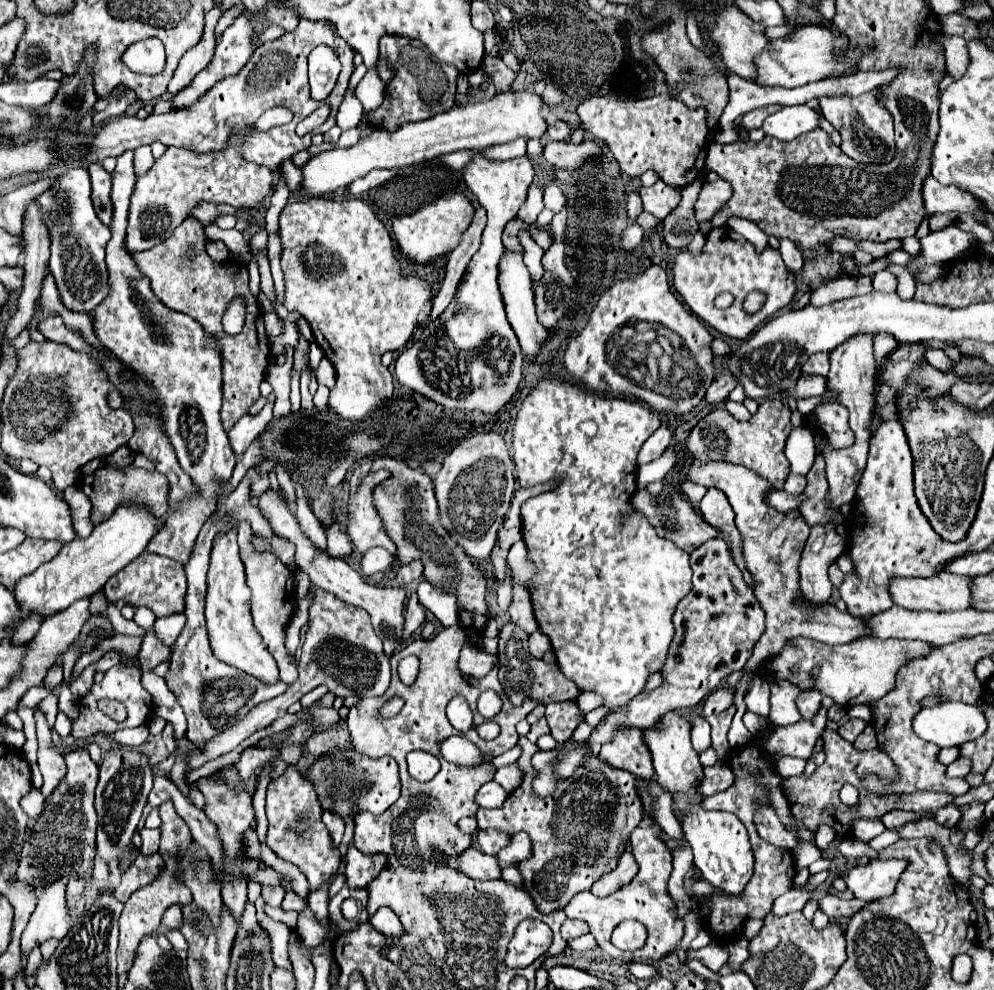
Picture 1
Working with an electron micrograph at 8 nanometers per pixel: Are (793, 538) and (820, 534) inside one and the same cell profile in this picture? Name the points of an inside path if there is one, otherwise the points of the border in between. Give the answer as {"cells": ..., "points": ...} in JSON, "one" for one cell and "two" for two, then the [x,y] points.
{"cells":"two","points":[[811,527],[810,535],[802,550],[798,566],[801,597],[803,597],[805,603],[813,603],[813,605],[828,603]]}

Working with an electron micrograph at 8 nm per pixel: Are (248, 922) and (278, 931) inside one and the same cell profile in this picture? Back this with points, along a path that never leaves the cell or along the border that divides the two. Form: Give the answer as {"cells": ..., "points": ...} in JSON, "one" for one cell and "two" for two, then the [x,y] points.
{"cells":"two","points":[[254,903],[256,908],[257,920],[259,924],[265,930],[267,930],[269,936]]}

